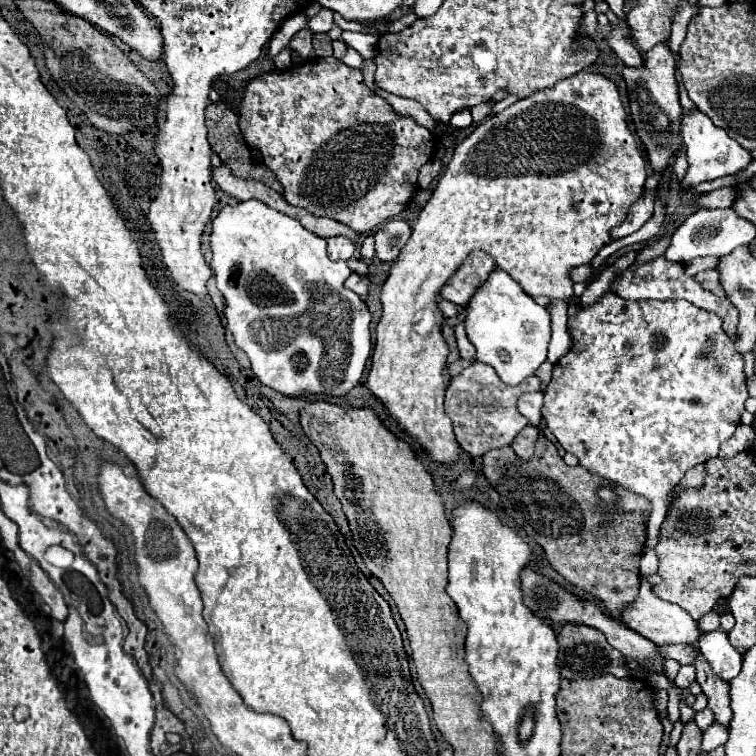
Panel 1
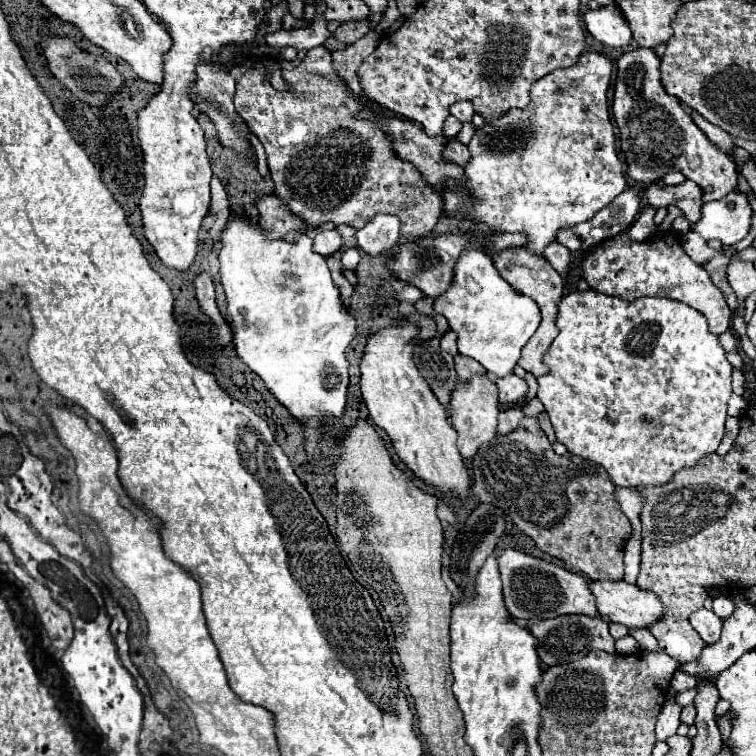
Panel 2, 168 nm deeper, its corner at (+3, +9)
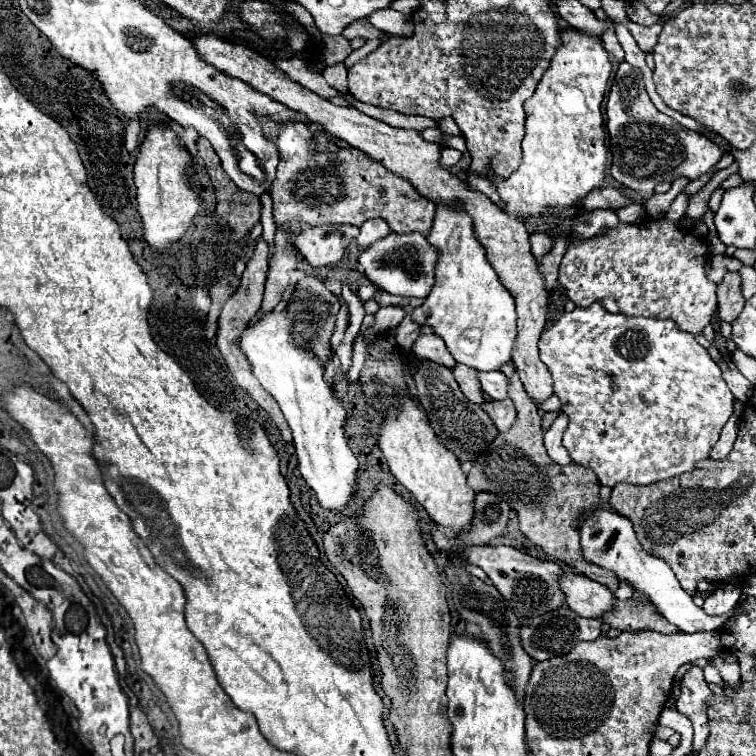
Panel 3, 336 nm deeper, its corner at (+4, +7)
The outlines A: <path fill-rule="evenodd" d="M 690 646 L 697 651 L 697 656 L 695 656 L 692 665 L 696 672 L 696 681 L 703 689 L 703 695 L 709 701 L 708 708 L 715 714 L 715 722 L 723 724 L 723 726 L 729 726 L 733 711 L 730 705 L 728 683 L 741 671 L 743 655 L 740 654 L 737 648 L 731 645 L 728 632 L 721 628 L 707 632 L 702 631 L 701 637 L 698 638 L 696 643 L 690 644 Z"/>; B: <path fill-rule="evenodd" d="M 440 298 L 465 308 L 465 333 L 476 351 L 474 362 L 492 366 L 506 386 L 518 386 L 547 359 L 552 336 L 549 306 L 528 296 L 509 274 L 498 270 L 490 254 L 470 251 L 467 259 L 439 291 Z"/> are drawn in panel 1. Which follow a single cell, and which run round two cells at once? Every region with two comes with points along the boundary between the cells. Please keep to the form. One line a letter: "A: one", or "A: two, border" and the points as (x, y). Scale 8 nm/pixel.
A: two, border (696, 643), (697, 648), (706, 659), (710, 668), (727, 683)
B: two, border (495, 267), (476, 288), (464, 307)

